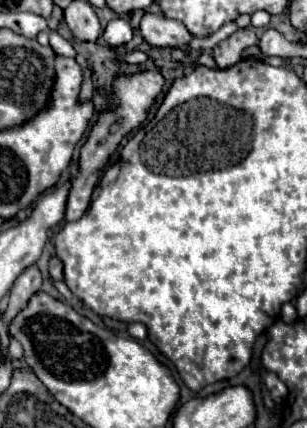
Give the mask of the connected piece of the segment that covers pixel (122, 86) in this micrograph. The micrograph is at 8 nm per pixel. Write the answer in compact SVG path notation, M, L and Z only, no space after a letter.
M139 70L131 76L115 76L113 78L113 100L115 106L99 112L85 144L81 146L81 154L79 154L79 174L71 180L71 188L69 188L69 196L67 196L67 208L65 208L65 220L79 220L83 216L83 212L89 208L91 202L91 194L95 184L99 182L99 174L105 168L107 160L111 154L115 154L117 146L121 144L121 140L135 128L139 128L143 124L143 120L147 118L153 102L157 100L161 88L165 84L165 78L161 76L161 72L157 70Z

